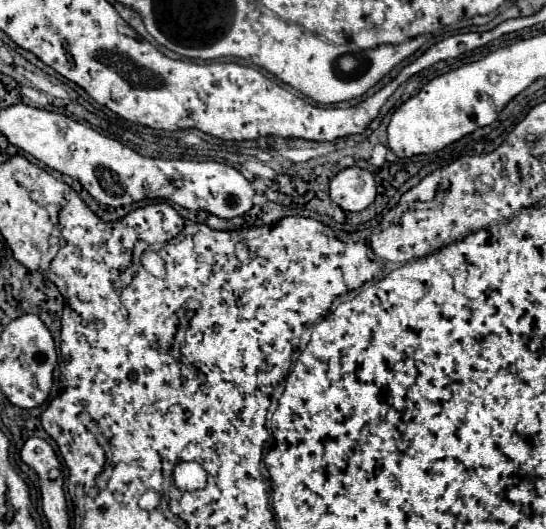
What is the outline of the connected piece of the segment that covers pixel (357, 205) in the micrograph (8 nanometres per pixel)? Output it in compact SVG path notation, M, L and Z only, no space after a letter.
M349 167L331 179L331 199L343 211L363 211L375 201L375 179L369 171Z

